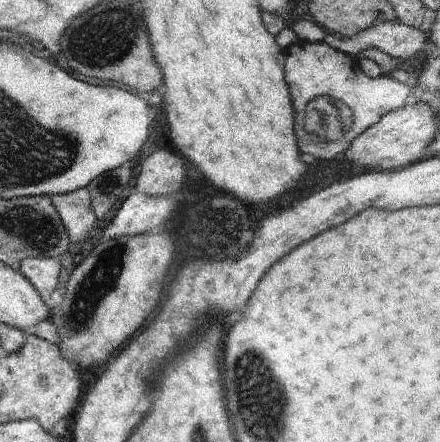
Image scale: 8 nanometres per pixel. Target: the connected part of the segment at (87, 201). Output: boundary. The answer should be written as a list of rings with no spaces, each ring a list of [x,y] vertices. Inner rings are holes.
[[[89,189],[76,190],[64,195],[50,195],[51,202],[55,204],[59,212],[61,222],[66,226],[69,237],[75,244],[85,242],[85,245],[93,243],[90,232],[98,221],[92,209],[91,195]]]

